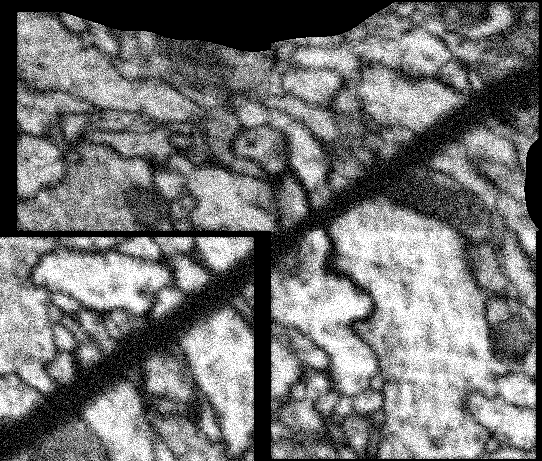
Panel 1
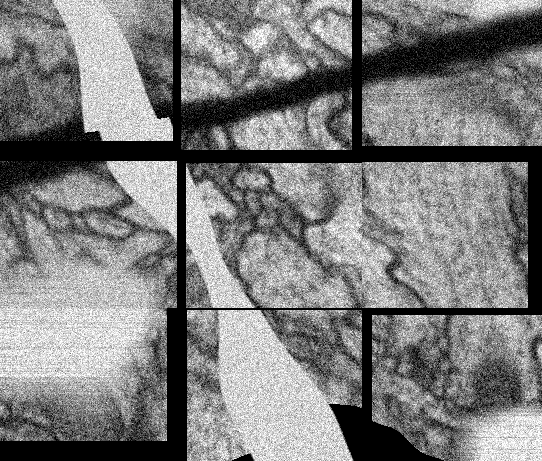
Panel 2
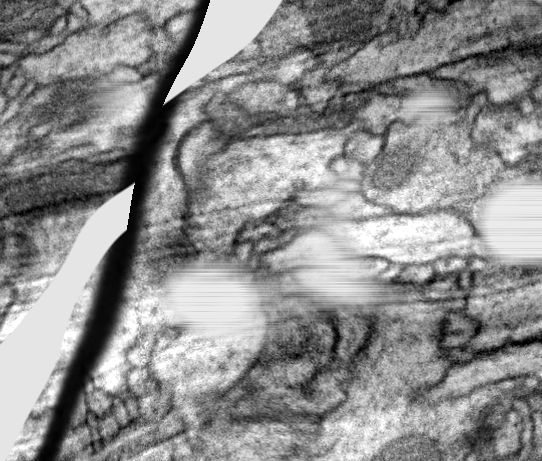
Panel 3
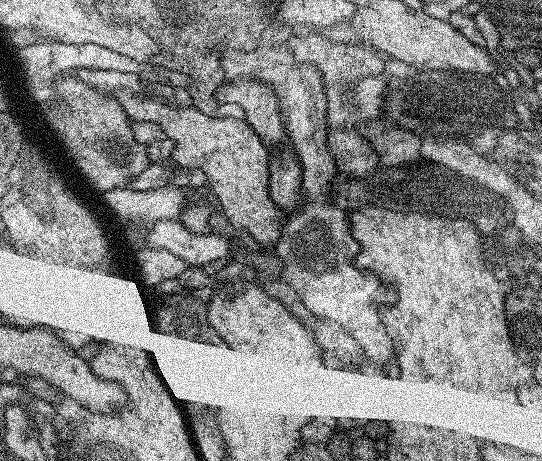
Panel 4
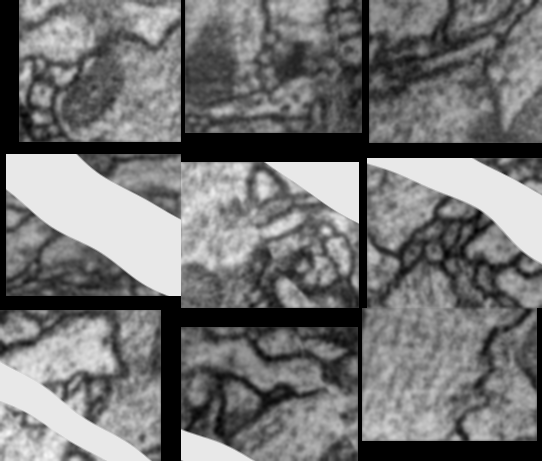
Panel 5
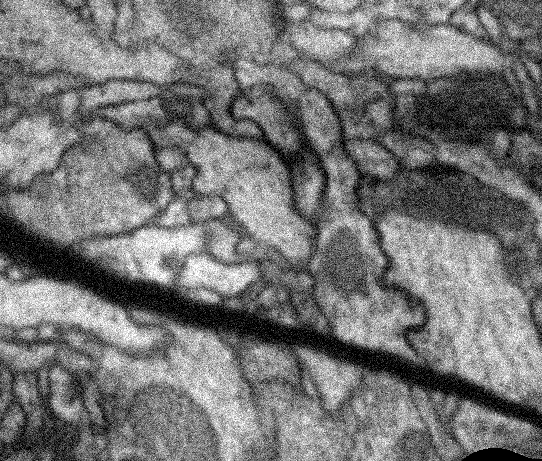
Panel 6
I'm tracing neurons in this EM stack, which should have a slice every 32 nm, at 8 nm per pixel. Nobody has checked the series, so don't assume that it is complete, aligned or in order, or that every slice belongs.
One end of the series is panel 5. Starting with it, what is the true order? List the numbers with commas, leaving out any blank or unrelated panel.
5, 2, 3, 1, 6, 4

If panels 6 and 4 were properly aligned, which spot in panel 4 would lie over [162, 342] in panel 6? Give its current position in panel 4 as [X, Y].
[118, 401]

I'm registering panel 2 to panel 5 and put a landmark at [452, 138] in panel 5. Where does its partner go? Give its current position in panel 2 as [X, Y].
[192, 458]

